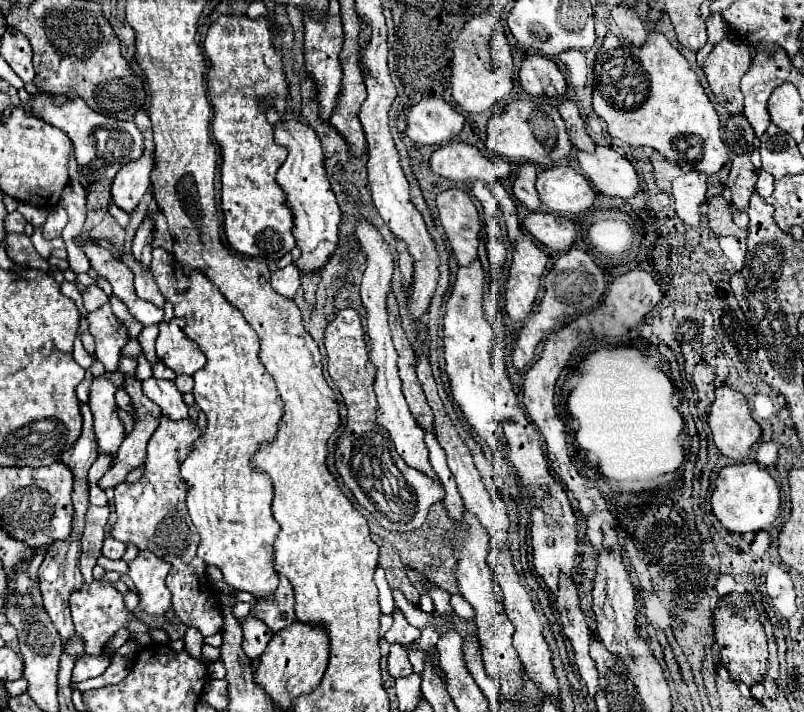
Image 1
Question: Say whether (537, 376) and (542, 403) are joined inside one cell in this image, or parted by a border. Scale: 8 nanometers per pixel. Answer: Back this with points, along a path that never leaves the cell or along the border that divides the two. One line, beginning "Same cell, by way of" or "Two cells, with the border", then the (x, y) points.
Same cell, by way of (538, 390)

